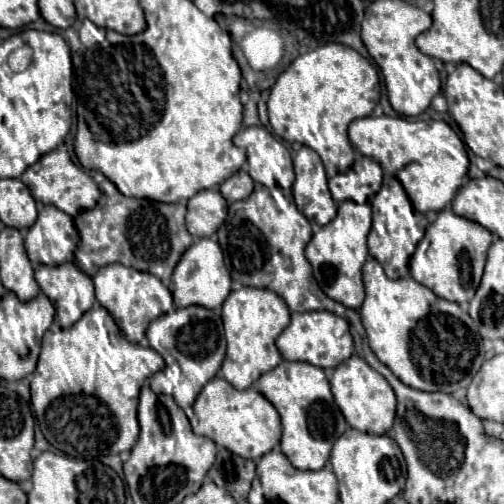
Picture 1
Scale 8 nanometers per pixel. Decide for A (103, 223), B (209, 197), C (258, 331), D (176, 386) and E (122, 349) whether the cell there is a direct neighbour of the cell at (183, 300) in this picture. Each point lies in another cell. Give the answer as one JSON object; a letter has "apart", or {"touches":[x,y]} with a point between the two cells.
{"A":{"touches":[178,262]},"B":{"touches":[204,237]},"C":{"touches":[226,298]},"D":{"touches":[197,305]},"E":"apart"}

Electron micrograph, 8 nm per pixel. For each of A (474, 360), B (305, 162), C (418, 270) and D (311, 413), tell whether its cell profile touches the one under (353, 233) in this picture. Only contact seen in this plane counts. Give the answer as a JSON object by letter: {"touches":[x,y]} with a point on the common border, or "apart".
{"A":{"touches":[363,282]},"B":{"touches":[332,219]},"C":"apart","D":"apart"}

